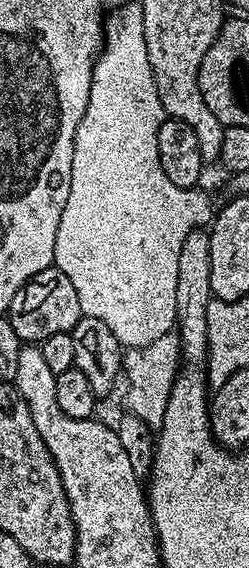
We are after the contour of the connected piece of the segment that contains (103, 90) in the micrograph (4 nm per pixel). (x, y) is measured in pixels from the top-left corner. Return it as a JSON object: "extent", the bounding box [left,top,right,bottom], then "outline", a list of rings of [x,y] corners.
{"extent":[54,44,216,349],"outline":[[[113,44],[111,53],[99,52],[94,62],[94,72],[90,78],[90,92],[86,99],[86,110],[78,120],[74,135],[74,150],[72,151],[72,183],[68,203],[64,207],[64,215],[60,215],[60,227],[56,231],[56,247],[54,248],[54,265],[68,279],[72,279],[72,287],[76,287],[76,296],[80,299],[83,314],[92,319],[100,319],[112,330],[112,335],[126,349],[143,349],[148,343],[156,343],[160,335],[171,332],[175,328],[178,316],[176,315],[176,279],[180,271],[180,251],[186,246],[186,240],[196,226],[202,227],[213,222],[216,216],[215,206],[210,206],[210,197],[206,193],[198,193],[197,188],[181,189],[164,175],[160,167],[160,155],[156,147],[156,135],[160,131],[164,120],[160,95],[156,95],[156,83],[152,79],[152,71],[142,73],[142,77],[118,77],[118,52],[130,53],[124,44]]]}

